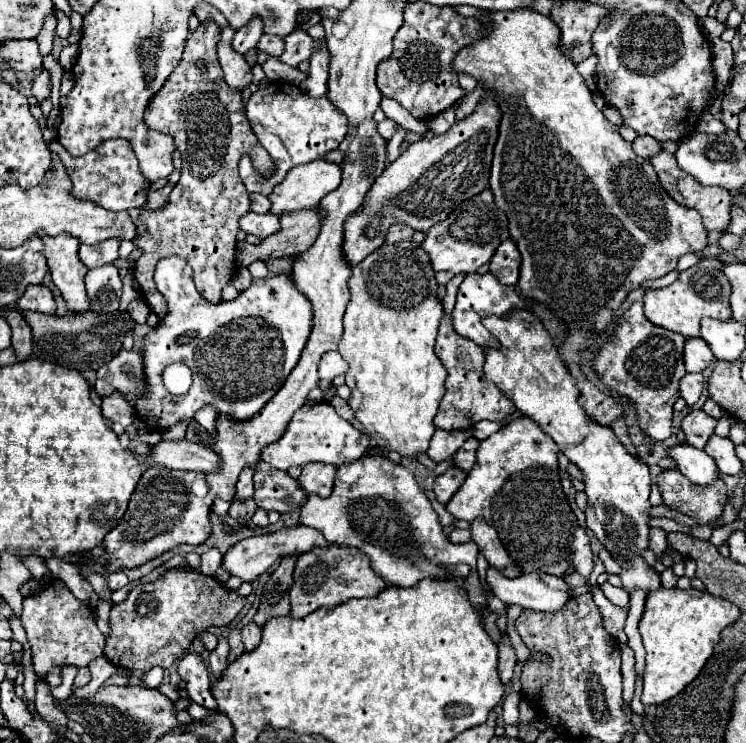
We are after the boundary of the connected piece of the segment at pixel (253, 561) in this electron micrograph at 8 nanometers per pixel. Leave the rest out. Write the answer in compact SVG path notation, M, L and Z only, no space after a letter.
M296 525L296 527L286 527L286 529L280 529L276 533L264 533L264 535L258 535L258 537L248 537L240 543L236 543L226 555L224 555L224 561L222 565L230 571L230 575L234 577L240 577L242 581L248 581L252 583L258 575L262 575L276 559L282 559L282 557L298 557L302 553L308 553L312 551L314 547L326 547L330 545L328 541L324 541L324 537L320 537L320 533L316 533L316 529L308 529L306 525Z

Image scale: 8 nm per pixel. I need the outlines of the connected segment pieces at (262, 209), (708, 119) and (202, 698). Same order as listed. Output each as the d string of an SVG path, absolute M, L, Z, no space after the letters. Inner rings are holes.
M250 195L250 201L252 201L252 211L256 213L270 213L270 199L264 197L264 195Z
M704 111L704 113L700 115L700 121L698 121L698 125L696 125L696 131L716 135L716 133L724 133L726 129L724 129L724 123L722 123L720 119L716 119L714 115L710 115L708 111Z
M196 653L184 655L178 663L178 673L186 681L188 697L194 703L198 703L206 709L216 709L216 699L210 693L210 685L212 685L210 675L208 675L208 669L200 655L196 655Z

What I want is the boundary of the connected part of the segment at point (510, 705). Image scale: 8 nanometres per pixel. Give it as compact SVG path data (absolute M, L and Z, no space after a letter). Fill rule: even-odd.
M510 693L504 697L504 705L502 705L502 717L504 717L504 723L506 725L514 725L518 727L520 725L520 717L518 717L518 703L520 703L520 693Z

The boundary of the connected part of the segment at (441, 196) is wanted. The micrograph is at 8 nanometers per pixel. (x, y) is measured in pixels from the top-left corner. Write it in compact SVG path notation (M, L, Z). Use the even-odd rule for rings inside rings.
M492 91L478 101L476 109L464 117L462 121L456 121L450 131L446 131L444 135L434 135L434 137L424 137L412 145L408 145L406 151L400 153L400 157L396 161L392 161L384 173L372 183L370 191L366 193L364 199L364 207L362 211L358 211L356 215L350 215L344 221L344 241L342 241L342 253L344 259L348 261L348 265L358 265L366 255L370 255L372 251L376 251L386 237L386 229L392 223L406 223L416 231L428 231L432 225L436 225L438 221L444 221L448 217L448 213L458 207L462 201L474 197L476 193L480 193L482 189L488 189L488 179L490 179L490 163L492 163L492 151L498 139L498 127L500 127L500 109L498 103L492 95Z

